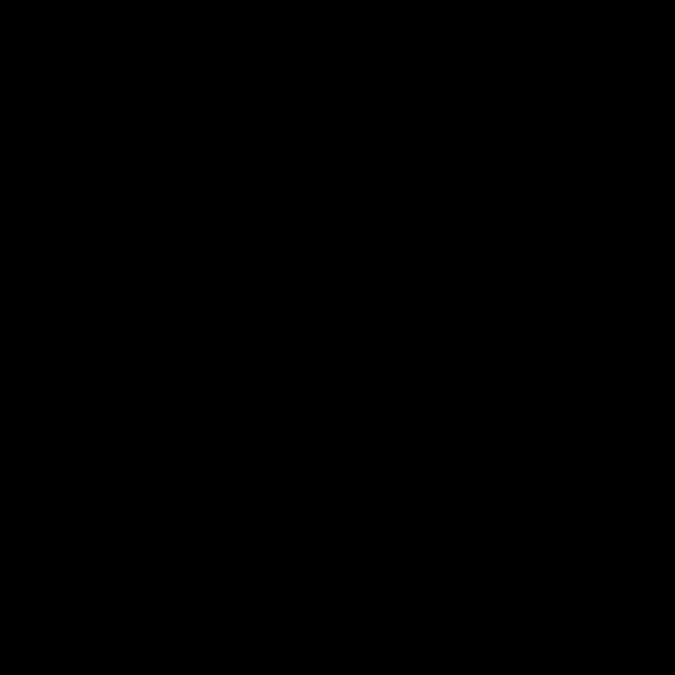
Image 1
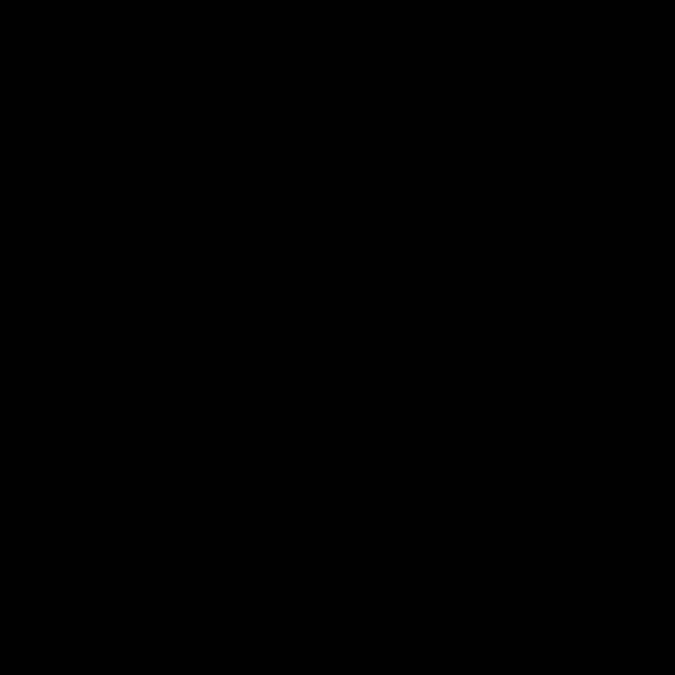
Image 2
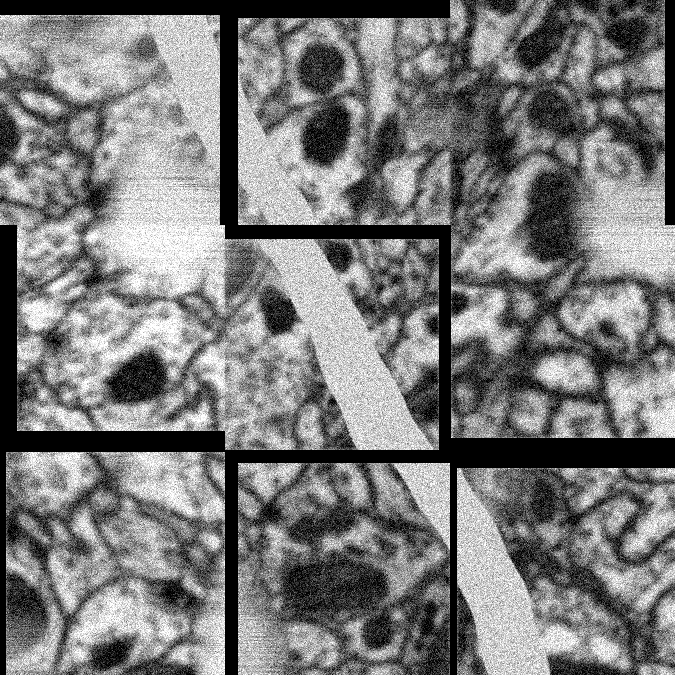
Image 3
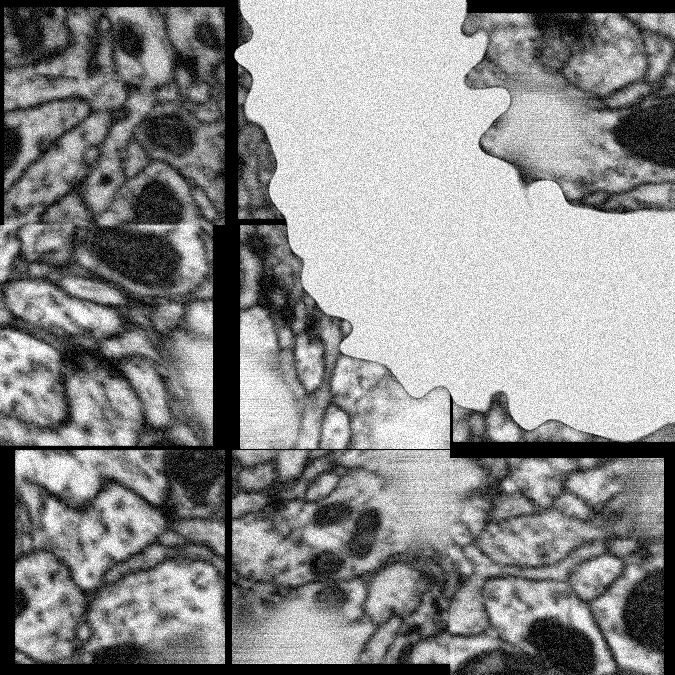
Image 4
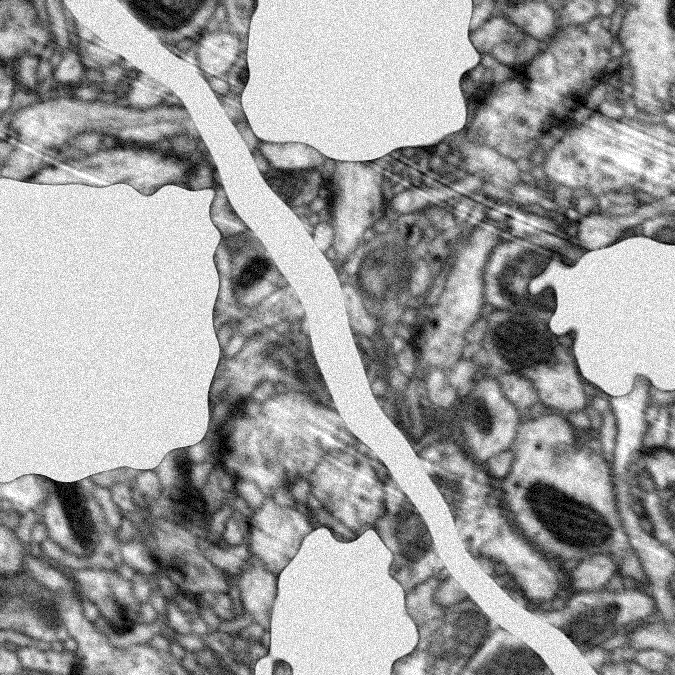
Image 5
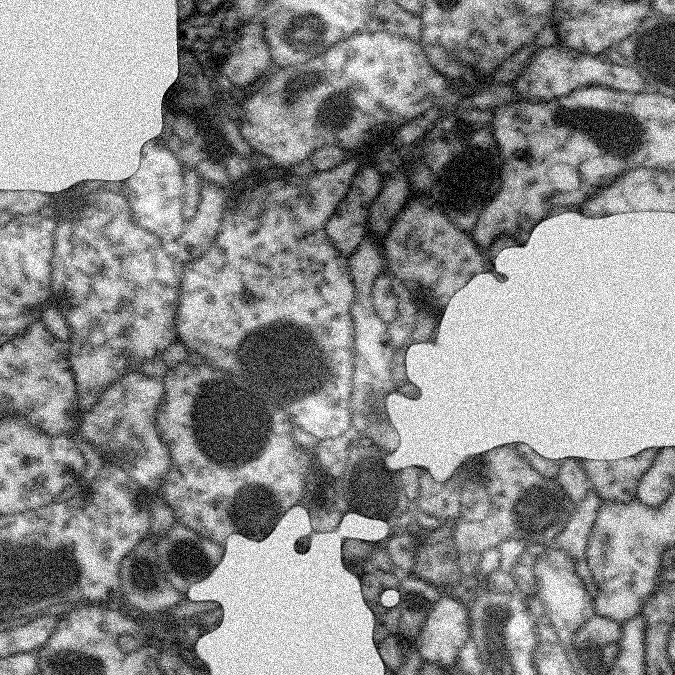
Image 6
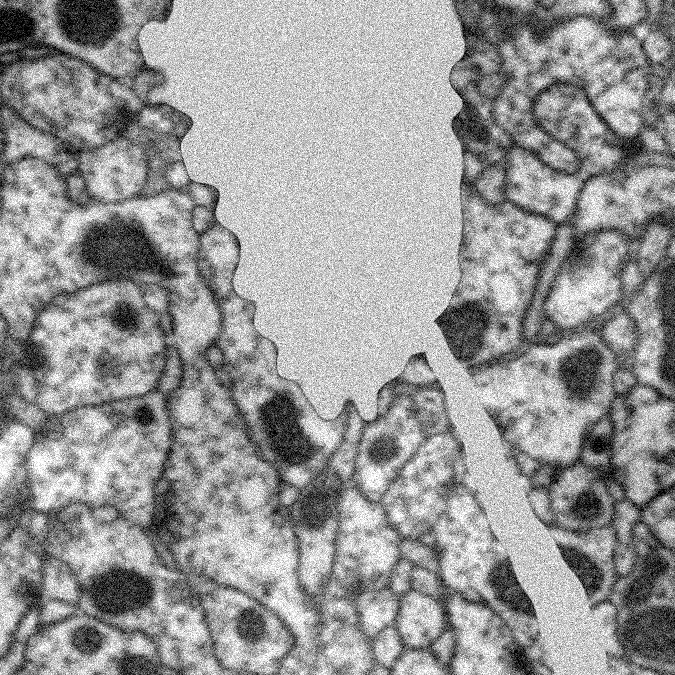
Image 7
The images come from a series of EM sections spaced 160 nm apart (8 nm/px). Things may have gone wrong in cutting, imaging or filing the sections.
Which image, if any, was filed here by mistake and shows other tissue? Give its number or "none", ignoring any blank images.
5

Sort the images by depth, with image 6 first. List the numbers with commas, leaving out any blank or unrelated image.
6, 4, 3, 7

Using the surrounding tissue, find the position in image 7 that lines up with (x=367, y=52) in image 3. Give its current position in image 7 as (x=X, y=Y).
(x=305, y=641)

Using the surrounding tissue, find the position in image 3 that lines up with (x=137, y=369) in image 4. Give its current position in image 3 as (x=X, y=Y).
(x=541, y=357)

